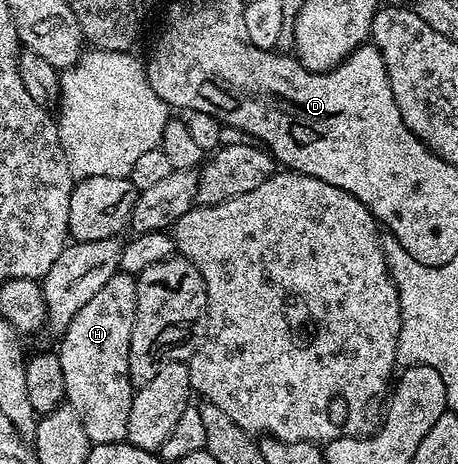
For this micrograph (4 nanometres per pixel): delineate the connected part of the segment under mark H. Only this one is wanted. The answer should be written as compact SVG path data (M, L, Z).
M116 272L105 283L101 290L73 315L72 321L58 338L57 354L60 359L62 374L65 377L66 404L73 407L73 411L81 419L81 427L85 427L85 435L93 443L104 440L103 434L103 393L112 393L119 397L123 389L132 388L129 375L129 339L132 338L133 323L136 315L136 283L137 279L130 273Z

